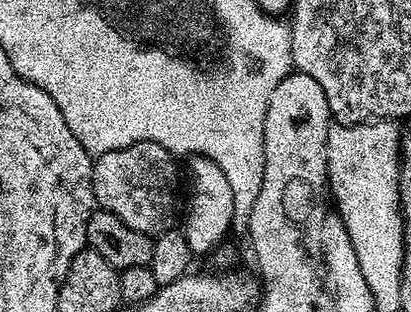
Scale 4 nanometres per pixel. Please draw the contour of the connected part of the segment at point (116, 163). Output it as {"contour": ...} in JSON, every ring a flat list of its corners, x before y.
{"contour":[[134,142,95,157,92,185,97,205,110,210,110,214,118,214,126,226,134,226,142,234,161,236,173,227,172,219,176,216,176,187,180,184,176,164,177,157,158,146,158,142]]}

